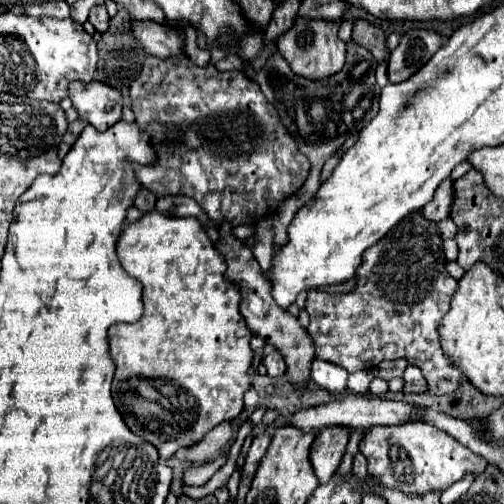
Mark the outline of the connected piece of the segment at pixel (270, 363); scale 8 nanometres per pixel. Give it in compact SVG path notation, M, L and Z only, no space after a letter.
M264 356L262 364L268 370L268 376L280 376L286 372L286 362L284 358L276 358L276 356Z

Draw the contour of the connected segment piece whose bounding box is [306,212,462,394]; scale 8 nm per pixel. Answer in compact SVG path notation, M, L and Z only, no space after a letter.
M414 212L414 216L406 216L398 228L392 228L374 248L366 250L362 256L362 264L356 272L356 286L350 292L330 294L322 290L310 290L306 298L306 310L310 314L308 334L314 342L316 356L320 360L328 360L346 368L348 372L374 368L382 360L406 358L410 364L422 368L428 390L434 394L454 392L460 384L462 372L458 370L448 356L444 356L438 336L438 324L442 316L450 308L450 298L456 290L456 280L446 272L446 258L442 252L442 236L438 234L436 222L424 218L422 212Z

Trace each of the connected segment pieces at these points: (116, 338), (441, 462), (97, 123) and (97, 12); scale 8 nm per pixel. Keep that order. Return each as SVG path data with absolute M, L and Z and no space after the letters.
M158 210L146 212L140 220L136 220L134 224L130 224L126 230L122 230L118 244L116 244L116 252L120 258L122 268L142 284L142 302L144 302L144 314L138 322L134 324L114 324L108 330L108 346L110 346L110 356L116 364L116 374L114 374L114 382L112 382L112 398L116 402L118 412L122 414L126 426L134 432L140 434L146 442L154 444L160 452L160 458L166 460L170 456L176 454L176 450L180 448L190 448L196 442L200 442L204 438L206 432L210 432L214 426L218 426L222 420L234 420L242 408L244 408L244 392L250 388L250 378L248 378L248 368L252 364L252 350L250 350L250 338L252 332L246 326L242 314L238 312L238 302L240 302L240 292L236 290L236 286L232 282L228 282L224 278L224 270L226 270L226 262L224 258L214 250L214 244L210 242L210 238L206 236L206 232L202 230L198 218L170 218Z
M408 422L402 426L374 426L366 428L366 436L362 436L360 452L368 460L370 476L376 476L384 486L402 490L406 494L424 494L430 490L446 490L450 484L458 482L464 472L480 474L486 468L486 460L450 434L426 424L426 422Z
M74 80L70 84L70 100L80 118L96 130L106 130L122 120L122 94L104 82L92 80L92 84L82 84L82 80Z
M104 4L94 6L94 8L90 10L90 18L88 18L88 22L90 22L98 32L106 32L106 28L108 28L108 20L110 20L110 16L108 16Z

